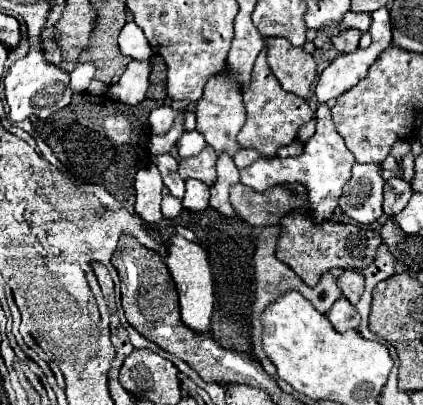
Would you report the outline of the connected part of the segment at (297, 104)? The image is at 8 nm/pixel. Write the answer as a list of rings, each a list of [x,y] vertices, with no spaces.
[[[264,52],[258,56],[256,68],[252,72],[252,84],[244,92],[244,108],[246,108],[246,122],[236,136],[236,142],[240,144],[240,148],[258,150],[262,158],[268,158],[268,160],[276,158],[278,148],[288,146],[296,138],[300,126],[312,120],[312,110],[308,102],[296,94],[284,92],[284,88],[276,82],[276,76],[270,72],[266,64]]]

